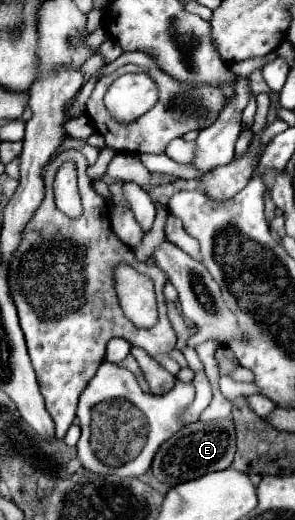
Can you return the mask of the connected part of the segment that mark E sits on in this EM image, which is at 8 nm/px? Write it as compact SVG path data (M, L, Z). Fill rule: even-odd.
M231 419L197 423L191 427L183 427L181 431L177 431L177 435L173 435L169 441L161 445L161 449L153 459L151 471L161 483L173 487L183 481L197 479L205 473L227 469L233 463L233 455L235 455L235 429Z

